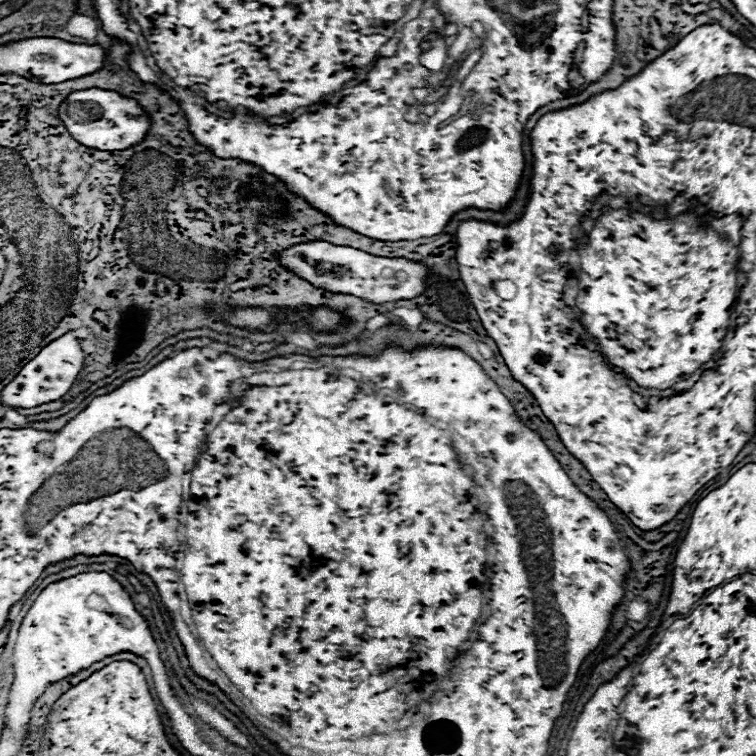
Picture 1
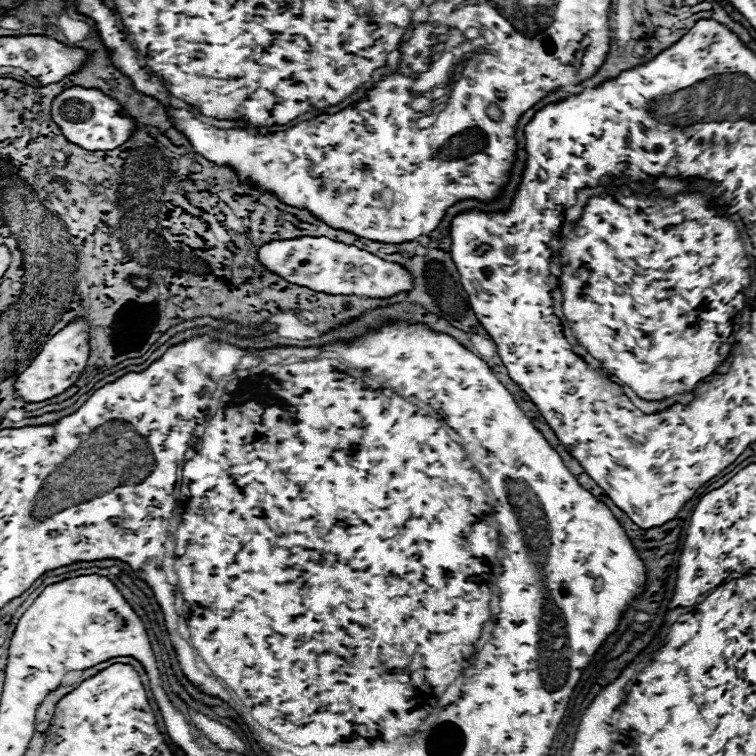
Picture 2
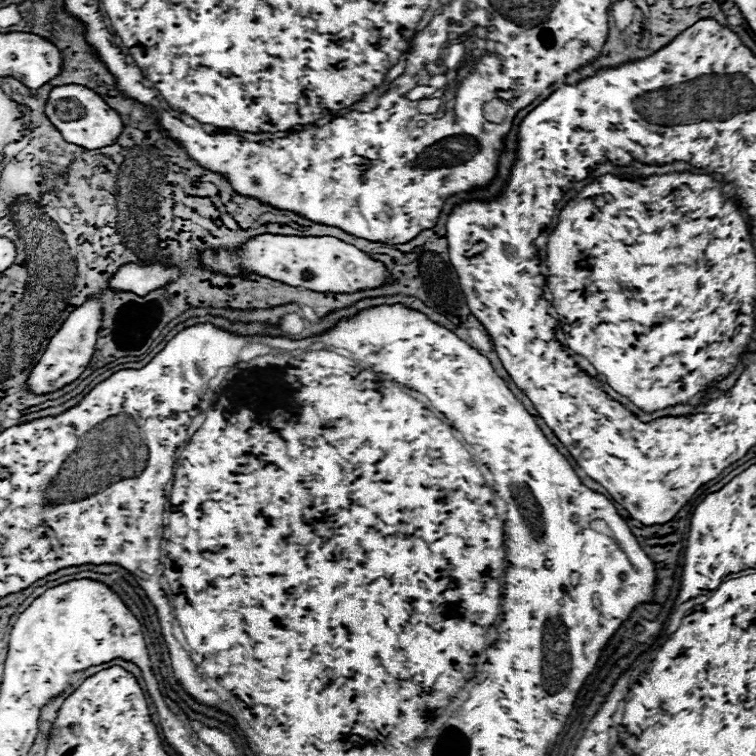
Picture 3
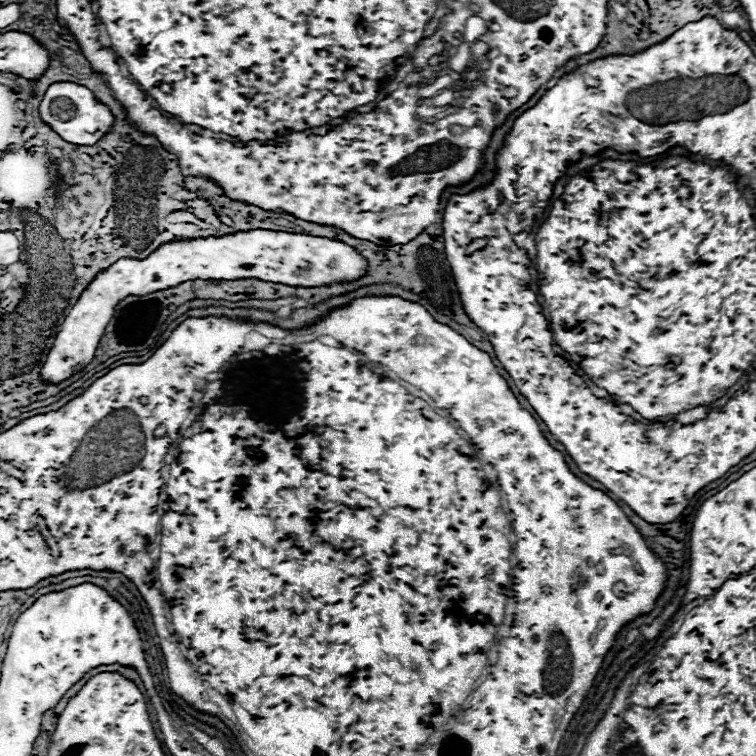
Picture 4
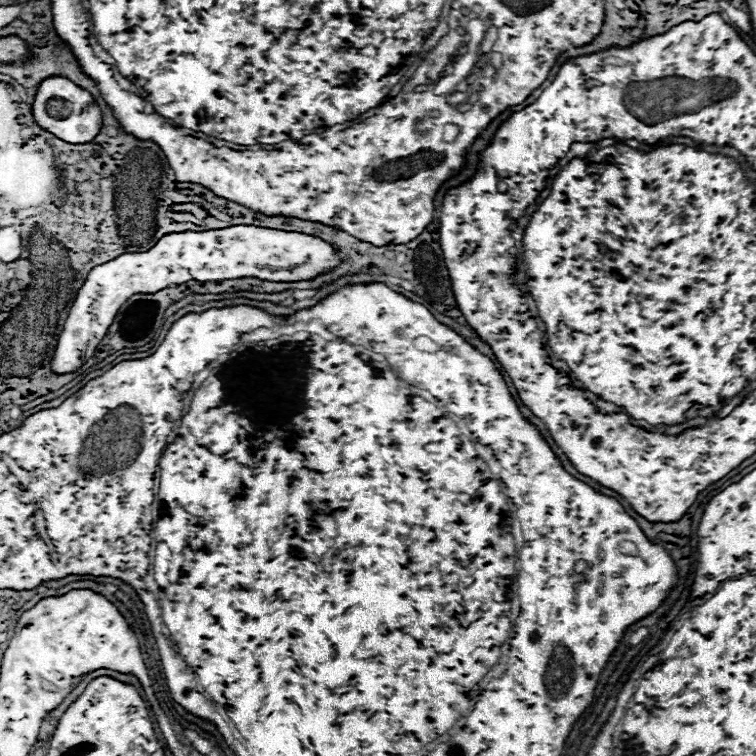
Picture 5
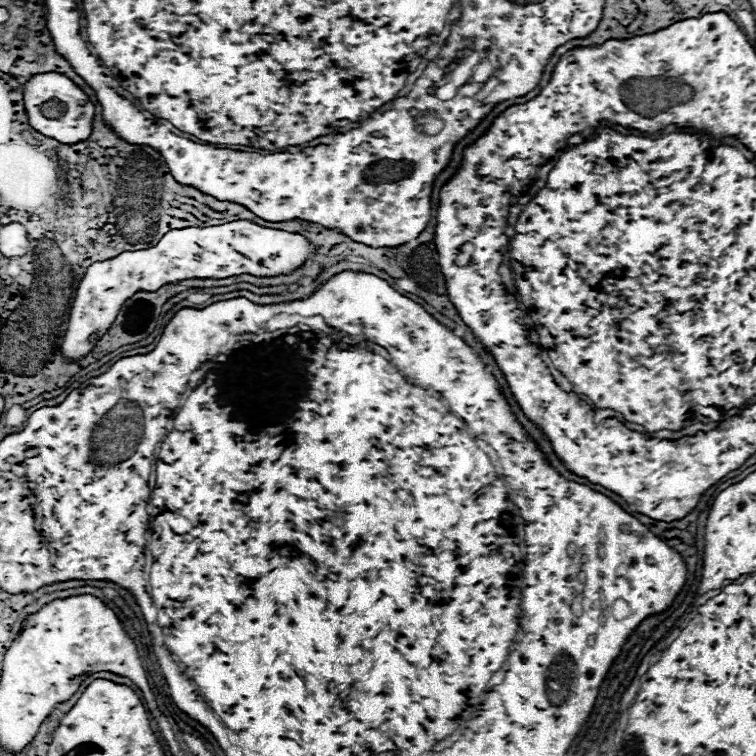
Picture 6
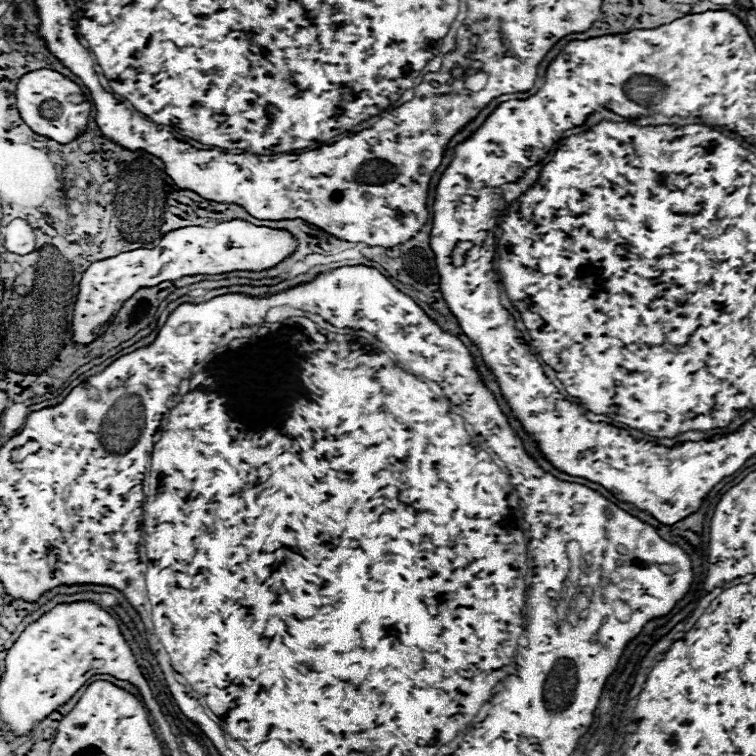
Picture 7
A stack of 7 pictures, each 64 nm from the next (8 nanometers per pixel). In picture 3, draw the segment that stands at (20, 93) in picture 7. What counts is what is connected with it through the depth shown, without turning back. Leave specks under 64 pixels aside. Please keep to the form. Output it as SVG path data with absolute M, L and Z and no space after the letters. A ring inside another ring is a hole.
M66 84L66 86L56 86L50 92L50 98L46 102L46 116L48 120L58 128L62 138L70 144L82 146L86 150L96 150L104 148L108 144L114 144L124 130L124 122L120 114L110 108L104 98L90 88L78 86L78 84Z

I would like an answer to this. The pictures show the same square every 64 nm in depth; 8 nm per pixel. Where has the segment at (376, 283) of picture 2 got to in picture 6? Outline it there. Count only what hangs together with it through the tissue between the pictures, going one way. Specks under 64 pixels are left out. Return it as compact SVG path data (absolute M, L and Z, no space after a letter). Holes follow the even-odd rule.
M238 220L238 222L228 222L220 226L210 226L210 228L182 228L182 230L170 230L162 236L162 240L148 248L148 250L136 250L136 252L122 252L116 258L104 260L104 262L94 262L78 288L78 298L74 298L72 304L72 316L68 318L68 328L60 346L60 352L64 358L78 362L84 356L90 354L90 350L96 346L96 342L106 334L114 318L118 316L122 304L134 296L136 292L154 292L166 284L176 284L188 278L228 278L228 276L238 276L238 274L252 274L252 276L280 276L280 274L292 274L296 268L300 268L304 262L314 260L316 246L308 242L302 234L286 232L286 230L274 230L274 228L264 228L258 224L252 224L248 220Z

